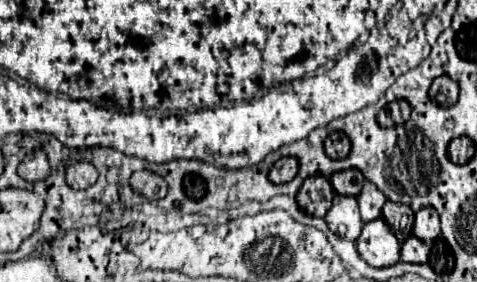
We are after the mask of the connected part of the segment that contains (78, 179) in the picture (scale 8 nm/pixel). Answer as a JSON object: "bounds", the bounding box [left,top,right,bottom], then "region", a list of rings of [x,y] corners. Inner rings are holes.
{"bounds":[67,162,97,190],"region":[[[77,162],[67,168],[67,184],[75,190],[85,190],[97,180],[97,170],[91,162]]]}

